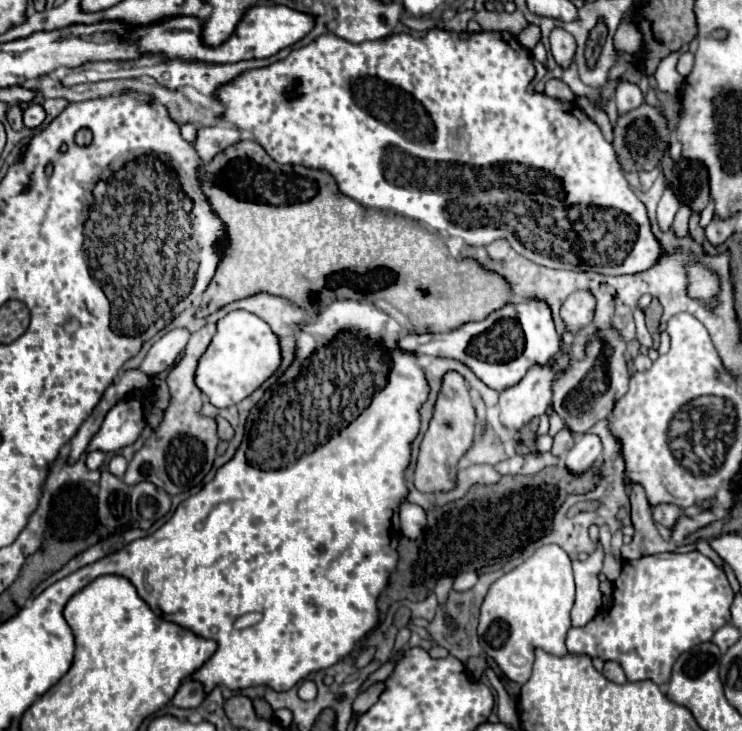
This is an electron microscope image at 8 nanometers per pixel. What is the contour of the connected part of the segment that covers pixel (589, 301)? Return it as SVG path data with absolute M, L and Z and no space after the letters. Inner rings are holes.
M580 290L580 292L574 292L574 294L564 302L560 314L562 314L562 318L564 318L566 326L568 326L568 334L564 336L566 346L568 346L570 340L572 340L572 332L592 320L594 304L596 304L594 296L592 296L590 292L582 292L582 290Z

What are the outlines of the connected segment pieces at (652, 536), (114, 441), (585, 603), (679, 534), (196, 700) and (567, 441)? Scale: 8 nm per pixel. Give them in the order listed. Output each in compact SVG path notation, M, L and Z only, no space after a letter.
M632 482L632 484L628 484L628 494L630 494L630 502L632 502L632 524L636 528L636 534L634 534L632 544L622 546L622 550L620 550L622 558L634 560L634 558L642 558L648 554L672 550L672 544L664 542L654 526L654 520L650 514L650 504L644 496L644 488L640 488L640 484Z
M140 400L118 402L104 418L98 434L90 442L90 450L116 452L132 444L144 428L144 412Z
M602 544L596 546L588 560L572 562L576 580L576 604L572 608L572 626L586 626L600 612L602 592L598 574L602 572L602 564L604 564Z
M702 512L702 514L698 514L698 516L680 514L680 520L676 520L676 524L672 526L672 540L674 540L676 544L682 544L682 540L684 540L690 532L694 532L694 530L710 524L712 520L716 520L716 516L714 516L712 512Z
M184 680L170 702L172 702L172 706L178 706L178 708L196 708L204 700L204 696L206 694L204 694L200 682Z
M562 428L556 436L554 436L554 446L552 446L552 454L554 456L558 456L558 458L562 458L570 448L572 448L572 444L574 444L574 436L572 436L572 432L568 430L568 428Z

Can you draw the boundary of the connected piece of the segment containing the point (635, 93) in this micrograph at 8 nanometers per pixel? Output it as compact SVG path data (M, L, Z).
M620 80L618 82L618 86L616 86L616 104L620 108L620 114L640 106L642 100L644 100L644 96L642 96L638 84L628 82L628 80Z

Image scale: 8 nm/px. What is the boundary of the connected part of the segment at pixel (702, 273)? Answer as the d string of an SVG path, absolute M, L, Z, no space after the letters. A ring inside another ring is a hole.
M688 266L688 280L690 280L688 294L692 298L704 300L712 308L714 306L714 298L718 294L718 280L716 280L716 276L712 272L704 270L702 266Z

